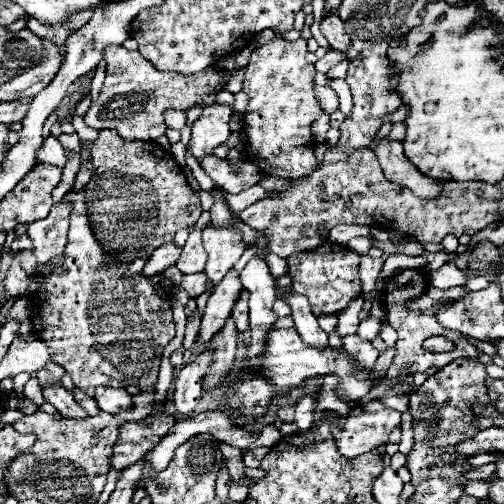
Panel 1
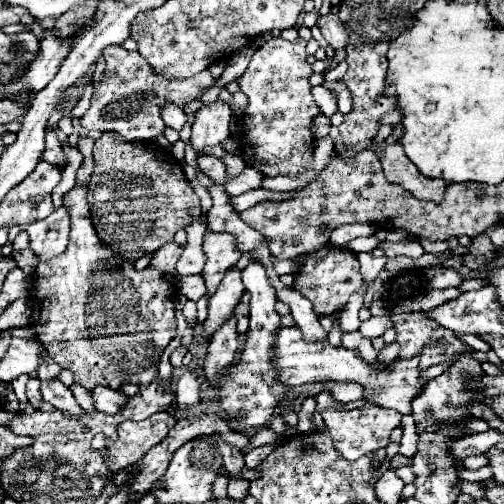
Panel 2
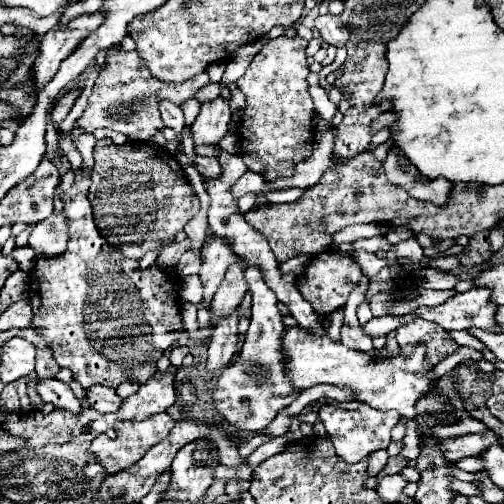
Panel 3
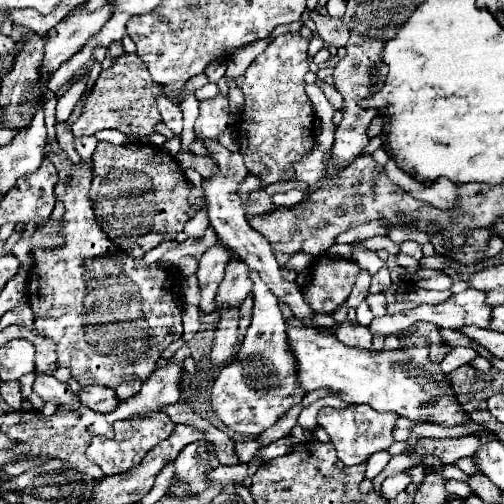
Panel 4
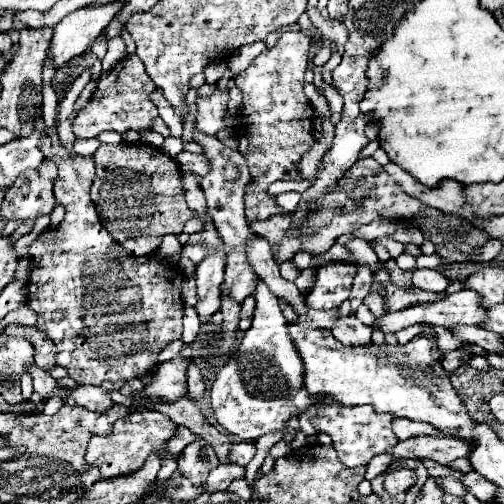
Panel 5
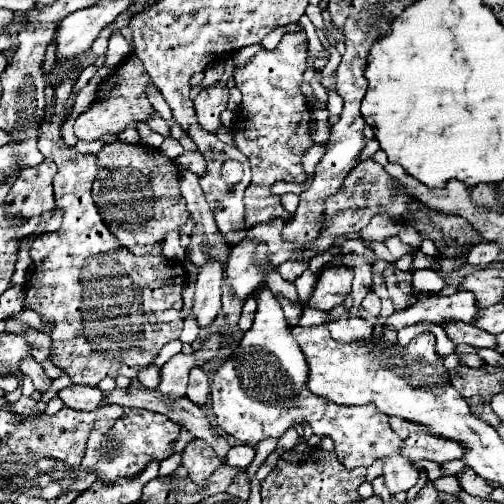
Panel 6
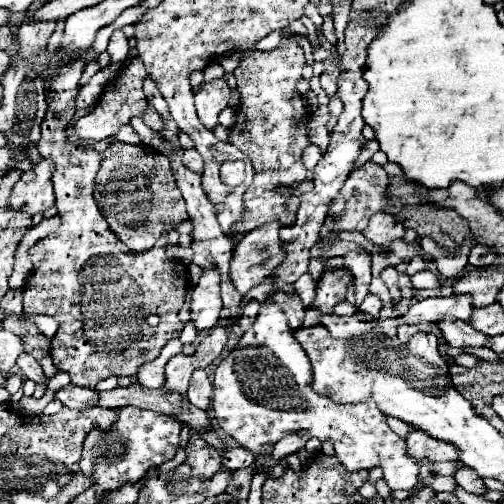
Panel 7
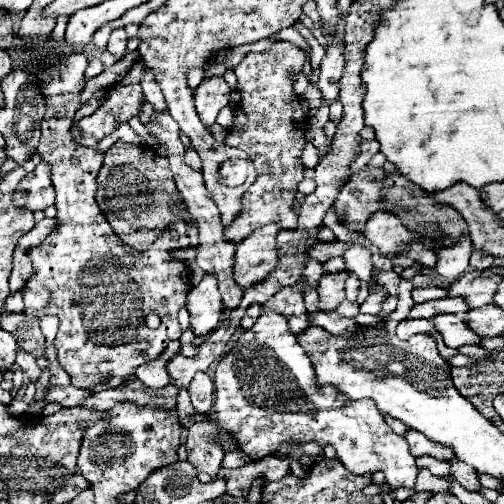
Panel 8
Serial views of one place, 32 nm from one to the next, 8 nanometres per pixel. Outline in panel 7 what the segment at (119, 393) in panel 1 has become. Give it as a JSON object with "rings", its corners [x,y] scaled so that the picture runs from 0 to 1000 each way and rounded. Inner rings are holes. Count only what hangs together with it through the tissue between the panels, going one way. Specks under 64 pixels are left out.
{"rings":[[[131,766],[123,774],[111,778],[107,786],[111,794],[119,794],[127,806],[135,810],[151,810],[151,813],[167,813],[167,810],[183,810],[194,806],[198,782],[187,770],[167,770],[167,766]]]}

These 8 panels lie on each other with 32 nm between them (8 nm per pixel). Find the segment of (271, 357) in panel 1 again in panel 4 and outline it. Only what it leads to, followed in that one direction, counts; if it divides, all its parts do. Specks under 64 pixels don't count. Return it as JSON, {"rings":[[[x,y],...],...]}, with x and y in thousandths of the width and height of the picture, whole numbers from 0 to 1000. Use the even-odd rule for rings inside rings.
{"rings":[[[571,647],[571,687],[579,706],[587,710],[587,754],[591,770],[627,774],[627,770],[659,770],[667,778],[679,778],[679,794],[690,802],[730,802],[750,817],[786,817],[790,825],[806,825],[810,833],[837,833],[837,837],[865,837],[873,845],[905,845],[921,837],[921,813],[909,806],[909,794],[901,790],[901,778],[889,762],[889,746],[881,746],[869,734],[869,722],[857,722],[849,714],[849,683],[817,683],[817,690],[790,690],[790,694],[738,694],[722,698],[710,690],[690,690],[663,667],[655,667],[651,655],[627,659],[623,651],[603,647]]]}

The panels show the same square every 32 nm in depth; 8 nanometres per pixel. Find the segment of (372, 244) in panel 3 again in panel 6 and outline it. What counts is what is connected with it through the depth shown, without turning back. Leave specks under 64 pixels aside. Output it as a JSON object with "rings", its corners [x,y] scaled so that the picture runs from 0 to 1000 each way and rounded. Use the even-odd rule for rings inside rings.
{"rings":[[[770,472],[770,476],[762,476],[762,488],[774,496],[774,504],[790,516],[794,508],[802,508],[802,504],[813,504],[813,488],[806,488],[806,484],[798,484],[790,472]]]}

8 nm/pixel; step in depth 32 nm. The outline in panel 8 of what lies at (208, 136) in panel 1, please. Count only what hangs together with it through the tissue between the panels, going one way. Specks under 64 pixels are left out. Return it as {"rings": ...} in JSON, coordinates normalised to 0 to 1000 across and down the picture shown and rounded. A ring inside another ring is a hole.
{"rings":[[[409,155],[385,179],[385,198],[389,198],[389,222],[401,246],[421,250],[429,242],[433,222],[456,198],[456,171],[444,163],[444,155]]]}

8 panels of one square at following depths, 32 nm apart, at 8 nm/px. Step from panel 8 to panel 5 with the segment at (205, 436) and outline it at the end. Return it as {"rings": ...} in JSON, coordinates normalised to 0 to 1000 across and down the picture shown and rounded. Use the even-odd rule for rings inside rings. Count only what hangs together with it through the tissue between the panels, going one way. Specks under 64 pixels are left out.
{"rings":[[[389,873],[373,881],[353,905],[353,937],[373,948],[389,968],[405,968],[413,937],[433,925],[429,897],[409,873]]]}

